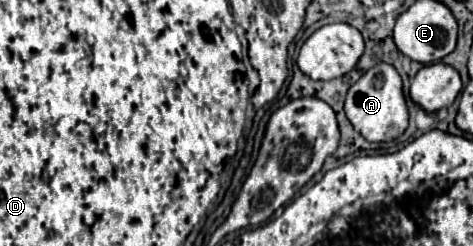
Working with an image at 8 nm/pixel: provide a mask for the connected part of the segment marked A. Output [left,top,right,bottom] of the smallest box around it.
[344,63,408,143]

